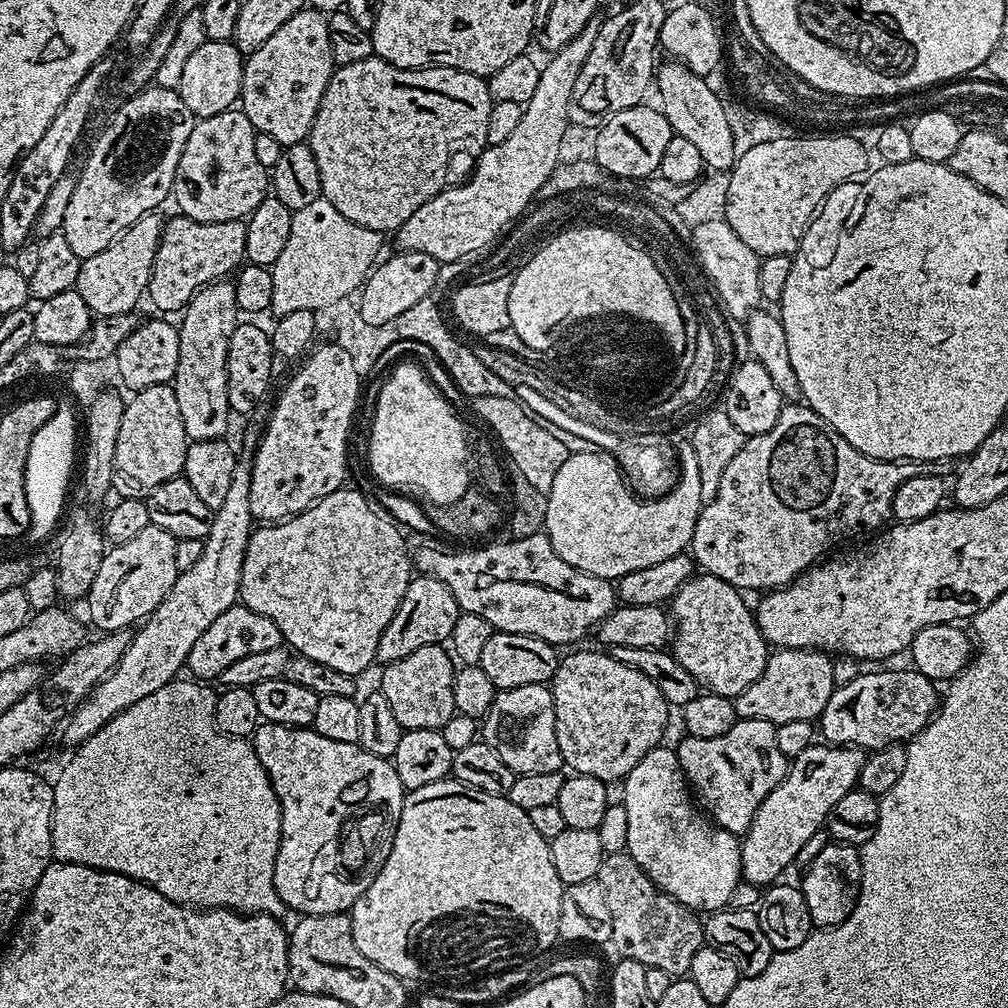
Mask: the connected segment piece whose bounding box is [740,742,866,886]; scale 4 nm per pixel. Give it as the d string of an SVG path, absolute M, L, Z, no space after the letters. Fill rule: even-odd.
M814 742L802 754L791 757L788 772L766 794L762 806L752 819L752 825L743 833L740 845L740 870L750 884L771 886L796 863L798 850L815 832L828 823L830 810L846 793L860 783L866 752L851 746L833 746L827 742Z

